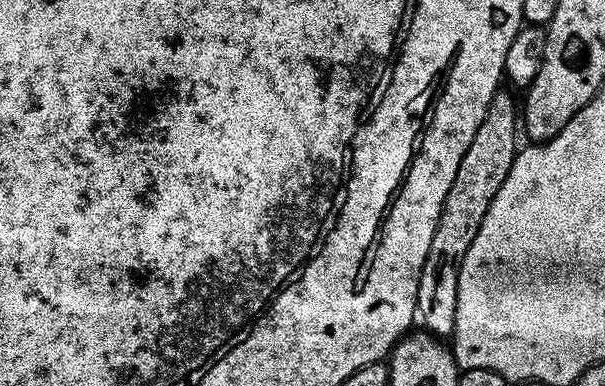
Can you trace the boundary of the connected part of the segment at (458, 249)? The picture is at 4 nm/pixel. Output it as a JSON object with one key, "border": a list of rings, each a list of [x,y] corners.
{"border":[[[498,89],[491,97],[487,113],[483,113],[479,130],[475,137],[471,137],[471,145],[467,145],[467,153],[463,153],[463,161],[459,161],[459,173],[455,173],[455,181],[451,181],[451,189],[447,189],[439,221],[435,225],[435,237],[431,237],[431,249],[427,249],[419,277],[415,316],[416,326],[422,332],[434,337],[452,336],[459,293],[457,273],[461,270],[467,249],[471,249],[471,241],[475,241],[475,233],[479,233],[479,225],[483,225],[483,217],[487,217],[491,201],[495,201],[495,193],[499,193],[499,185],[503,185],[503,181],[507,181],[507,173],[511,173],[511,165],[519,150],[517,135],[519,139],[518,100],[516,103],[505,89]]]}

